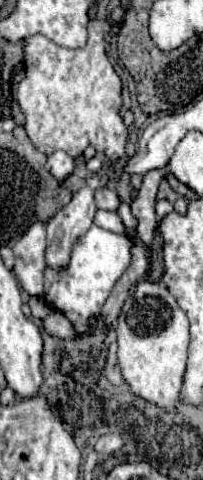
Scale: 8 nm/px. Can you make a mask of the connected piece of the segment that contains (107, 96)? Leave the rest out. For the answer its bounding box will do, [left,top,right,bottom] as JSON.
[18,20,128,160]

